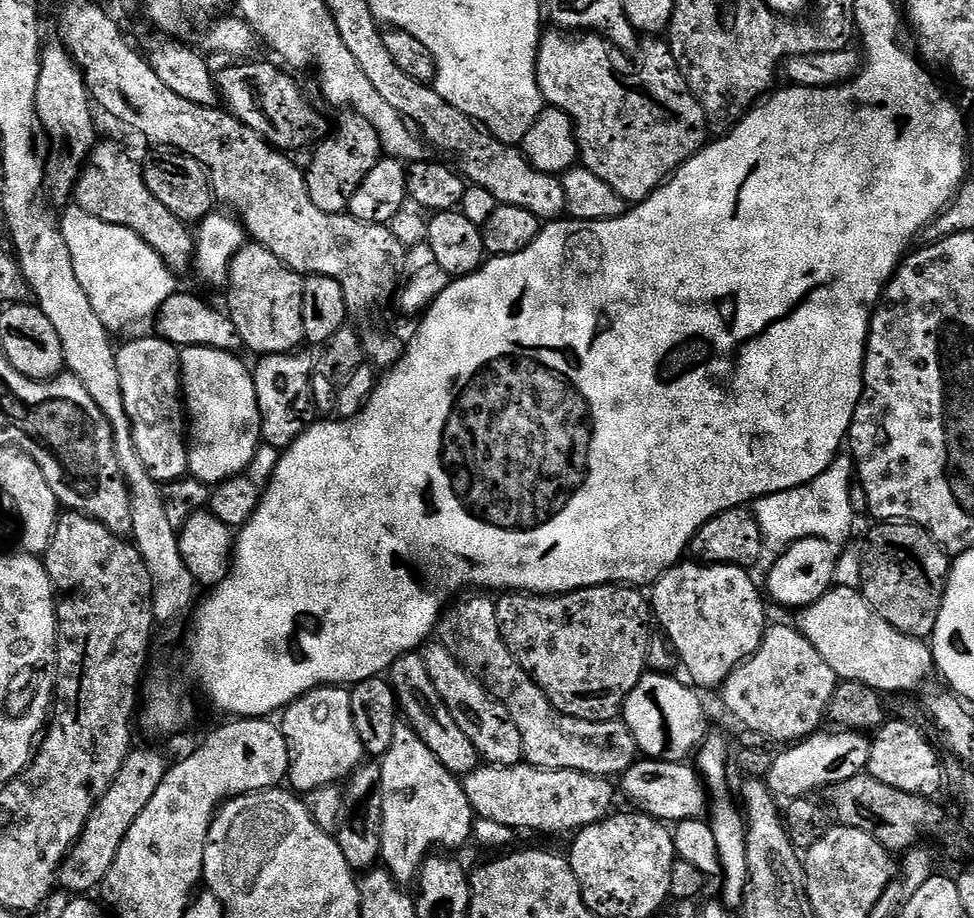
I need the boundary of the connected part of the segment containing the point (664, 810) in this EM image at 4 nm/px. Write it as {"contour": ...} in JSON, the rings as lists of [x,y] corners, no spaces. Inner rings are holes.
{"contour":[[[637,759],[636,763],[623,773],[624,792],[637,800],[643,811],[657,820],[679,822],[699,820],[710,804],[710,792],[699,771],[691,763],[678,760]]]}

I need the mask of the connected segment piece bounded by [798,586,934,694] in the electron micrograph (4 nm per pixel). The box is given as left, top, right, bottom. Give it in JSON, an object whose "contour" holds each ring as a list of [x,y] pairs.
{"contour":[[[833,587],[822,598],[809,604],[799,613],[798,627],[803,636],[810,638],[826,662],[835,670],[841,681],[862,682],[877,688],[882,694],[908,692],[916,688],[934,671],[934,653],[923,639],[899,632],[884,616],[881,616],[864,595],[863,591],[852,588]]]}

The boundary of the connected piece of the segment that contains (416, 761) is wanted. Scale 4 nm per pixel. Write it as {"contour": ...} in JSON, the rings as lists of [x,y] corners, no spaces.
{"contour":[[[401,726],[394,734],[394,742],[390,750],[379,761],[381,780],[378,785],[379,793],[384,797],[378,801],[382,812],[382,844],[381,855],[385,865],[399,877],[415,877],[421,871],[422,865],[430,854],[437,850],[456,850],[464,843],[473,839],[474,813],[472,802],[468,797],[461,777],[450,771],[430,750],[430,746],[422,739],[419,732],[412,726]]]}

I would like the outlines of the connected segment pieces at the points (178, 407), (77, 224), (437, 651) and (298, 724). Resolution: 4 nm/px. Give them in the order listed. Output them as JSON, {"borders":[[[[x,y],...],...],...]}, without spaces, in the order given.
{"borders":[[[[152,334],[145,340],[132,340],[116,348],[116,360],[120,364],[120,385],[124,394],[124,408],[132,423],[132,440],[149,472],[157,482],[183,480],[189,475],[188,450],[190,436],[186,431],[186,400],[182,395],[182,352],[177,345],[161,340]]],[[[79,206],[62,216],[64,237],[78,270],[78,280],[86,290],[94,310],[109,330],[128,328],[139,320],[157,315],[178,290],[171,267],[160,268],[162,257],[134,230],[124,224],[104,222]]],[[[429,643],[422,652],[426,668],[430,670],[430,676],[434,678],[434,684],[438,686],[438,692],[442,694],[449,710],[468,729],[470,738],[480,751],[481,757],[492,766],[521,763],[524,760],[524,739],[522,730],[512,716],[512,711],[501,700],[496,699],[484,681],[469,672],[445,644],[432,643]]],[[[321,686],[310,690],[305,696],[283,709],[279,726],[288,743],[290,762],[287,779],[297,793],[307,794],[327,784],[340,784],[347,781],[357,768],[365,763],[366,749],[356,725],[356,705],[352,703],[352,692],[344,686]]]]}

